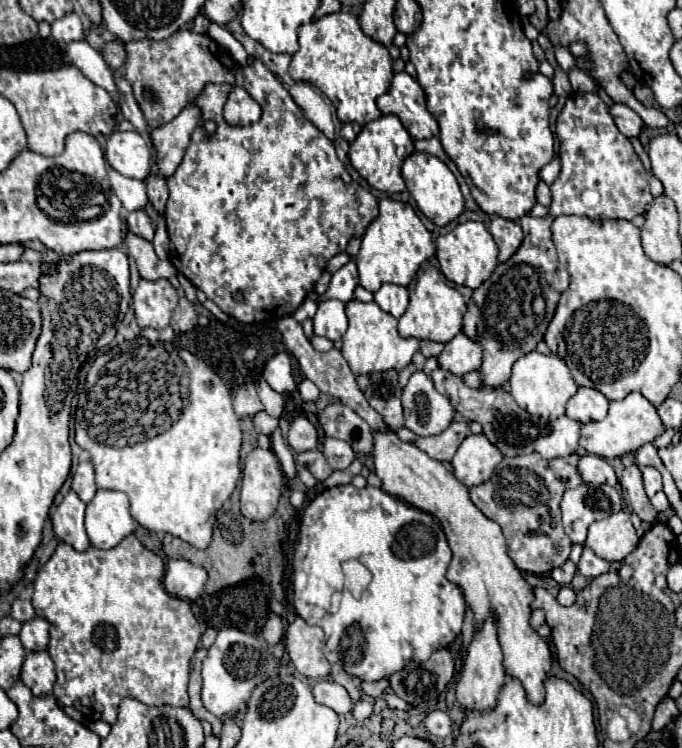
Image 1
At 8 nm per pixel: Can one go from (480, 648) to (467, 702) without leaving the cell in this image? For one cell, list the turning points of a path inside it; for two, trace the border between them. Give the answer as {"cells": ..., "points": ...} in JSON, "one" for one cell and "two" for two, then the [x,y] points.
{"cells":"one","points":[[469,675]]}

